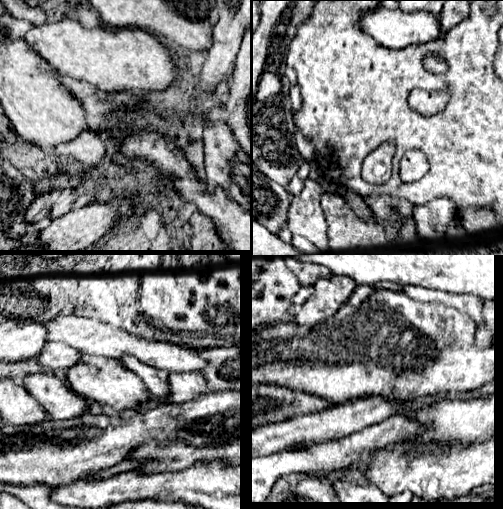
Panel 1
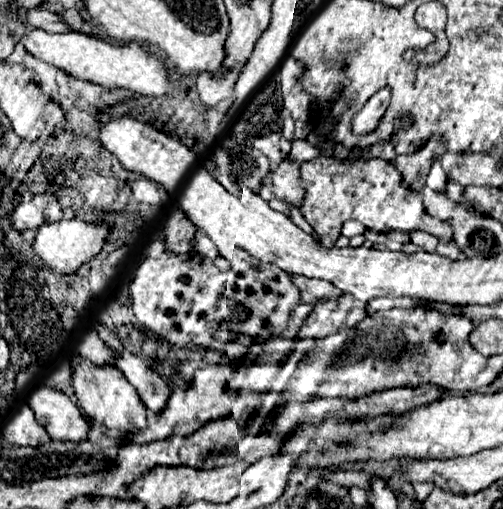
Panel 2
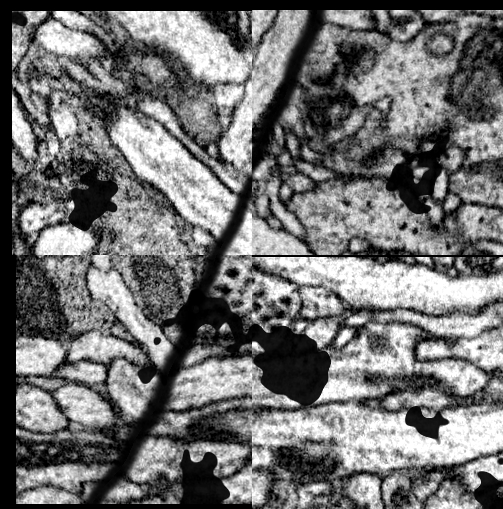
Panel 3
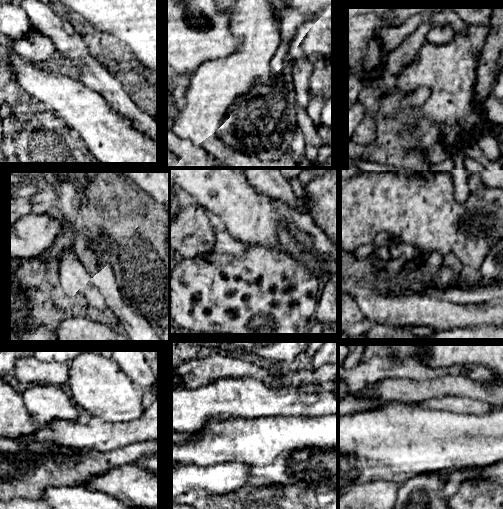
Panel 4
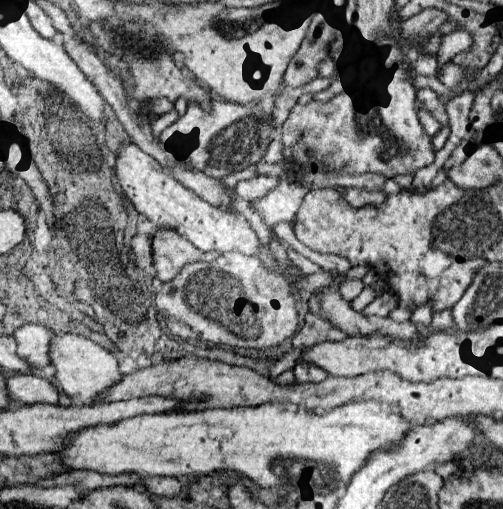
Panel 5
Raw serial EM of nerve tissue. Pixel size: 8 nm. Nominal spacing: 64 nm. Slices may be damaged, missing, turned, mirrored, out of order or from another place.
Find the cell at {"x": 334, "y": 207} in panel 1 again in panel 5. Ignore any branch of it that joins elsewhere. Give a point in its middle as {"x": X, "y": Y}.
{"x": 429, "y": 245}

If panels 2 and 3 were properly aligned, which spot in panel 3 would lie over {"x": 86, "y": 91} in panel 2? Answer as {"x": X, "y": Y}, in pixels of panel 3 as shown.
{"x": 106, "y": 90}

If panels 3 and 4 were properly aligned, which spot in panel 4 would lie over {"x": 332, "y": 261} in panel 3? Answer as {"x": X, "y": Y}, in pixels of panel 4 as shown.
{"x": 357, "y": 259}

